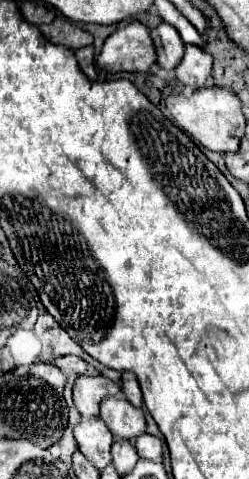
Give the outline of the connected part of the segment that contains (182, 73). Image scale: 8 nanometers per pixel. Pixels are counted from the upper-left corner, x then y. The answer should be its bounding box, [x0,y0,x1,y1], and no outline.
[174,45,212,87]

